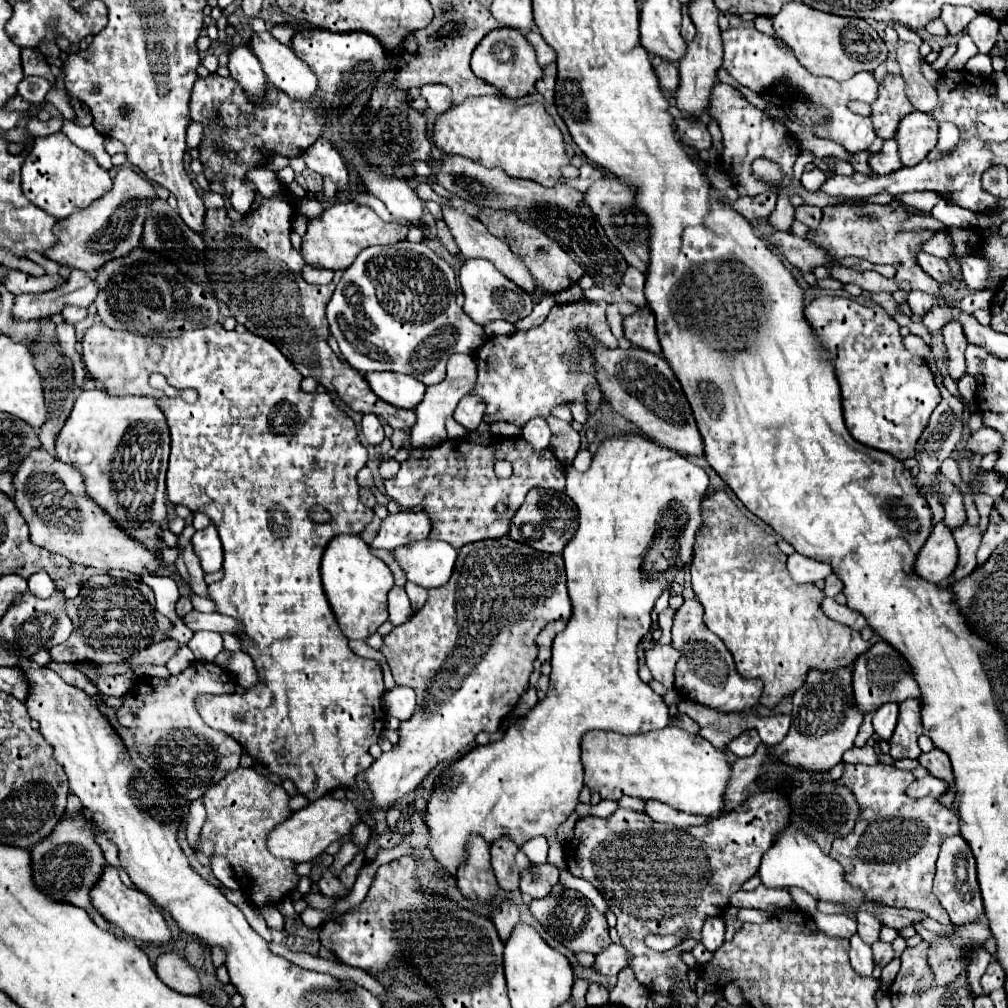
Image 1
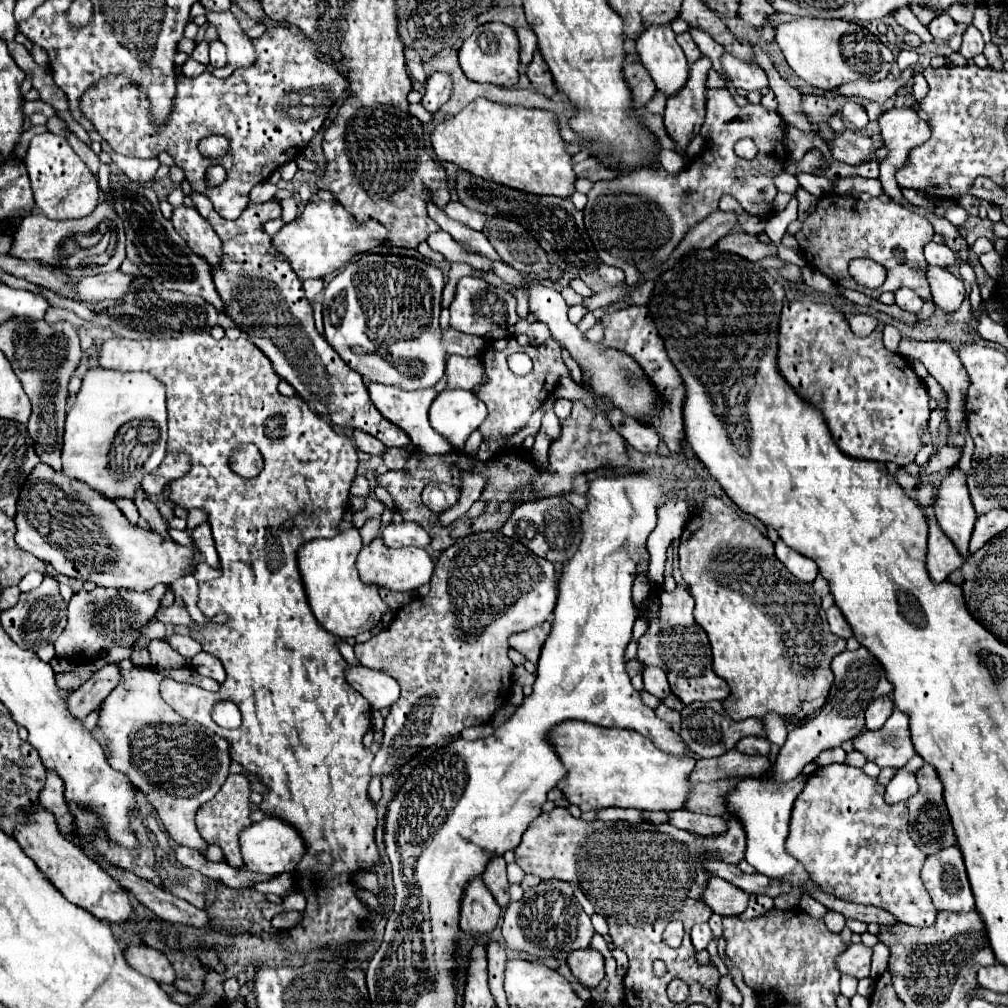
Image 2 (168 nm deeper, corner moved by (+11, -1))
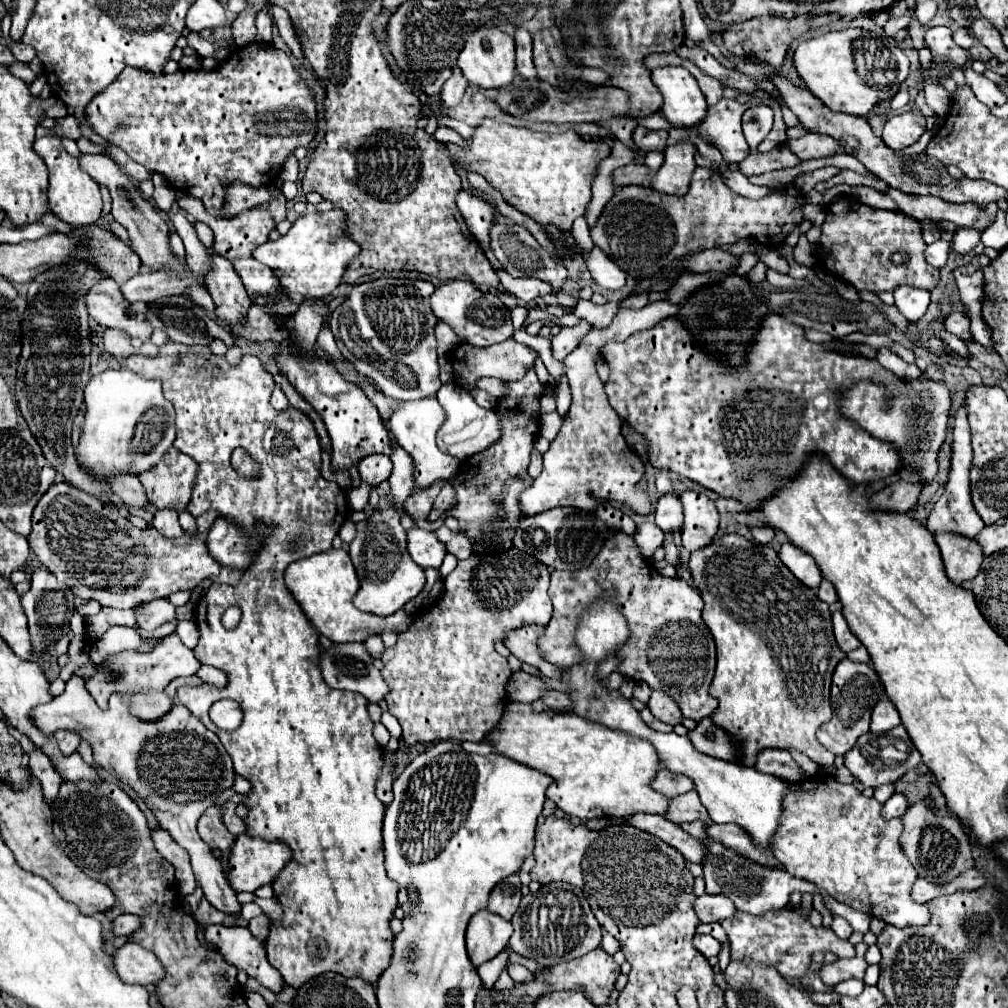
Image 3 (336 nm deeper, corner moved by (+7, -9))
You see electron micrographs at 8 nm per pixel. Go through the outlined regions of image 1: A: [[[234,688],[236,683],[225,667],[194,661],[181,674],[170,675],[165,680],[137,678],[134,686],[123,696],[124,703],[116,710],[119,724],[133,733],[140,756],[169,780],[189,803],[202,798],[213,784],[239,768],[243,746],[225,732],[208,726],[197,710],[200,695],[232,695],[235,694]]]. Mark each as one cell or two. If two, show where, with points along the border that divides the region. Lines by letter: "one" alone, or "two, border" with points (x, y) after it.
A: one

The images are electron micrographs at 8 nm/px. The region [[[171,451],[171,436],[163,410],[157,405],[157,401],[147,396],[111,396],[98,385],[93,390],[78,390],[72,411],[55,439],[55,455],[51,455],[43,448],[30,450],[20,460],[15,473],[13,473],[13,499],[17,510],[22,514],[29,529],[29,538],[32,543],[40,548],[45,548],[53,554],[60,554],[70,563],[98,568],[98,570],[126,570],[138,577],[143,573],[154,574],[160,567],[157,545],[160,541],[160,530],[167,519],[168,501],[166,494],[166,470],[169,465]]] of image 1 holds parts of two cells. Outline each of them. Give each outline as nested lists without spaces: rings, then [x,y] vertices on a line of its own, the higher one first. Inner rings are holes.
[[[98,385],[93,390],[78,390],[72,411],[55,439],[55,458],[65,461],[82,474],[87,496],[120,530],[140,542],[150,554],[158,557],[160,530],[167,519],[166,470],[169,465],[171,436],[163,410],[147,396],[111,396]]]
[[[42,447],[32,449],[20,460],[12,480],[14,503],[28,525],[29,538],[34,545],[64,556],[70,563],[102,571],[126,570],[141,578],[144,572],[154,574],[159,569],[160,558],[154,557],[140,542],[136,542],[116,526],[112,518],[87,496],[82,474],[67,462],[55,458],[55,455],[51,455]]]

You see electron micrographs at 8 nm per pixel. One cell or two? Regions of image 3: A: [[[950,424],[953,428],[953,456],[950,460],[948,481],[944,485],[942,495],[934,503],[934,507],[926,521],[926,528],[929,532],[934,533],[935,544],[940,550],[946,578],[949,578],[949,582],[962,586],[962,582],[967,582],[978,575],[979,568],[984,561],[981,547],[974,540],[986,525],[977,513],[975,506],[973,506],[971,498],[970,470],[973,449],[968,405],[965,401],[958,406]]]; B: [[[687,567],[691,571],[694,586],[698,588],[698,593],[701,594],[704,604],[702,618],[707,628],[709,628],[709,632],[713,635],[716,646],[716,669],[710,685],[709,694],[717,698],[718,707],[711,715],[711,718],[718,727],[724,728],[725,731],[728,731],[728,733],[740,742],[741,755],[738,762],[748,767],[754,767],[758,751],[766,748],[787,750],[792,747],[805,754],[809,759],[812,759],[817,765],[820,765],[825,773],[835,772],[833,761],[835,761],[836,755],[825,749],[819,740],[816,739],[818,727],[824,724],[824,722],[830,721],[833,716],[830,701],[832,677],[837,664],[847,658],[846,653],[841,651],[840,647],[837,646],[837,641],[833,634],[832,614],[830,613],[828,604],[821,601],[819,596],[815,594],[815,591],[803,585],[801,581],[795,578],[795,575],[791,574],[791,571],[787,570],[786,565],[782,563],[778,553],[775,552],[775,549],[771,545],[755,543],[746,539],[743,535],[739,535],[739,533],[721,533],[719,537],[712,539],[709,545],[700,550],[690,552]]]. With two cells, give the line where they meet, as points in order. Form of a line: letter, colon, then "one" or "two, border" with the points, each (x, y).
A: two, border (934, 533), (952, 532), (962, 534), (966, 538), (973, 540)
B: one

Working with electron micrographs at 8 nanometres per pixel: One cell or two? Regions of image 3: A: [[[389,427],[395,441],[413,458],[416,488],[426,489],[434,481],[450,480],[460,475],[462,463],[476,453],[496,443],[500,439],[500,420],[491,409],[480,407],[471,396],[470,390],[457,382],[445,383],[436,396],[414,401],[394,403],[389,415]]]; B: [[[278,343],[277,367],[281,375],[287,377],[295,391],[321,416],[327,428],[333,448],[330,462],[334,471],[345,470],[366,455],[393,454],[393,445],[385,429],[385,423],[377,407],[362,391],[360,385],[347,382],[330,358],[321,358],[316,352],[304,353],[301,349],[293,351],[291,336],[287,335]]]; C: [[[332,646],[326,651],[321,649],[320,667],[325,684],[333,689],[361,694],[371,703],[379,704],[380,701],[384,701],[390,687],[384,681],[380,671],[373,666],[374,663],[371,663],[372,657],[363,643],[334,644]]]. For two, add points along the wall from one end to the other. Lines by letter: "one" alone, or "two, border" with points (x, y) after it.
A: two, border (436, 396), (444, 413), (444, 419), (436, 430), (436, 444), (440, 450), (462, 462)
B: one
C: one

